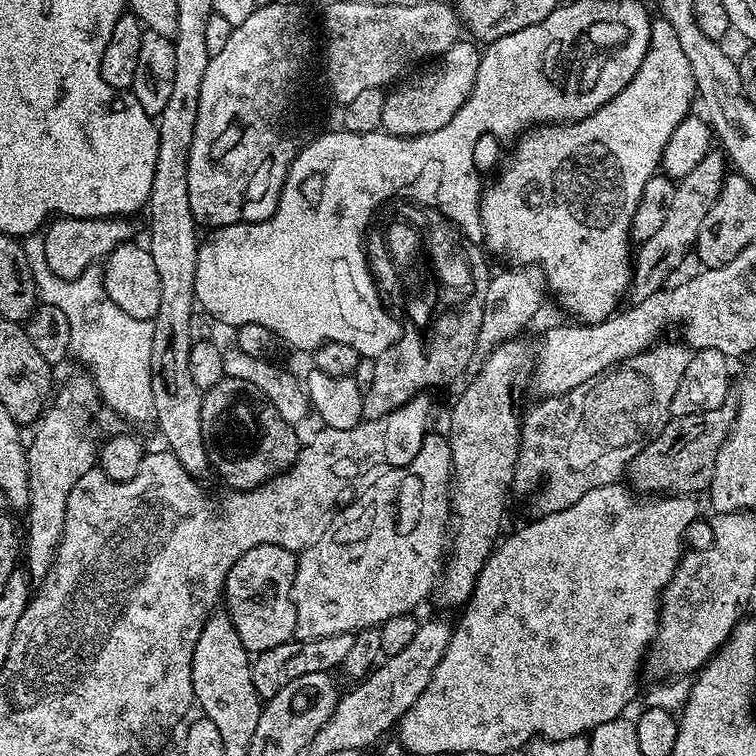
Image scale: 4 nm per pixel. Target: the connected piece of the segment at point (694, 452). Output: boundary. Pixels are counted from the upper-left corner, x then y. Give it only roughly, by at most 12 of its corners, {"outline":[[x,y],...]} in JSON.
{"outline":[[736,404],[677,416],[634,457],[637,494],[707,493]]}

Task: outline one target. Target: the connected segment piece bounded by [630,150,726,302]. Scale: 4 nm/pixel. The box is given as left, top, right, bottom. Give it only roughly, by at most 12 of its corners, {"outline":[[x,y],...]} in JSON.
{"outline":[[713,150],[679,177],[670,210],[635,249],[633,301],[650,298],[690,256],[724,185]]}

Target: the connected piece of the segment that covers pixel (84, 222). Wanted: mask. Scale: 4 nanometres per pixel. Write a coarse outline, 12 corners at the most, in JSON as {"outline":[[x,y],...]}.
{"outline":[[57,217],[43,233],[56,277],[79,279],[133,239],[125,217]]}

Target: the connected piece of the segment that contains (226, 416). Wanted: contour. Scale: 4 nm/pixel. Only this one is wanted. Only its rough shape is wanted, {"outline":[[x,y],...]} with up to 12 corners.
{"outline":[[250,382],[203,393],[209,465],[239,492],[289,468],[302,440]]}

